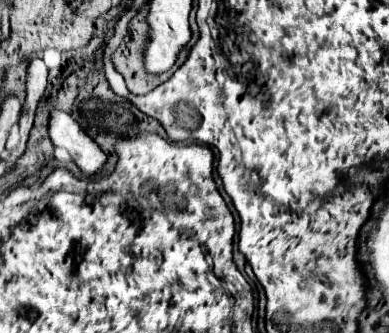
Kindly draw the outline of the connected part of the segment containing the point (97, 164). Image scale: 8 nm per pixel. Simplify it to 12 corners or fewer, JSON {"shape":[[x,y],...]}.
{"shape":[[49,111],[49,137],[85,175],[105,153],[69,113]]}

